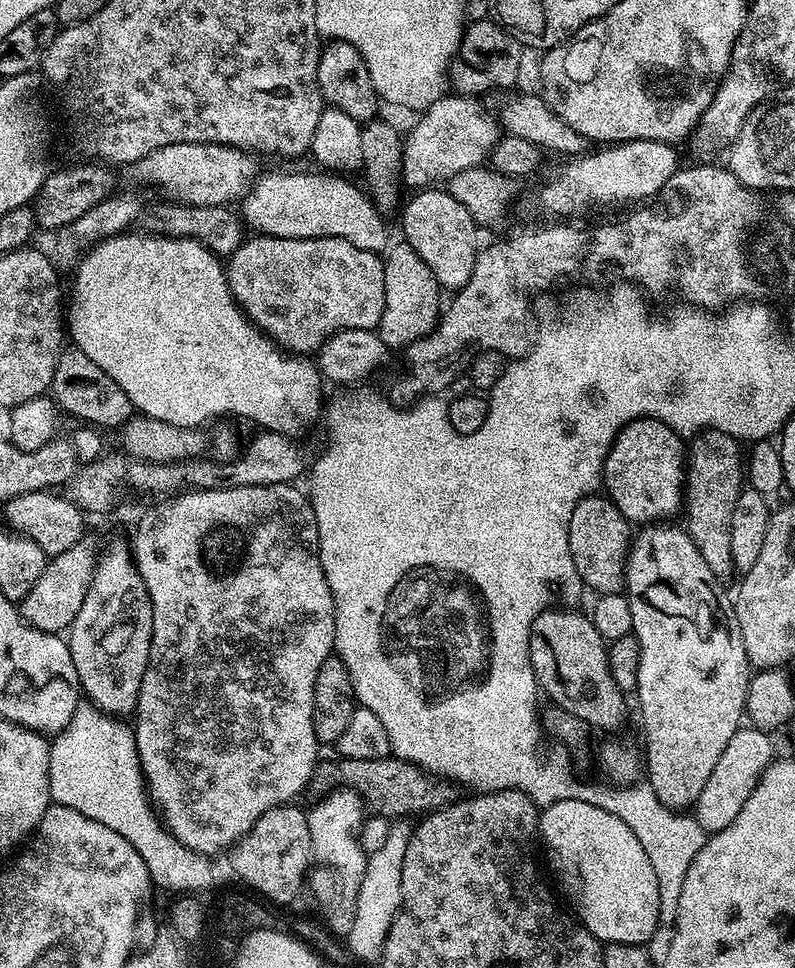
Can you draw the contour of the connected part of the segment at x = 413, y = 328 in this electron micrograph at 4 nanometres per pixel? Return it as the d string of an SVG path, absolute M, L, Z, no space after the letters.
M407 241L393 243L386 252L383 268L383 282L386 289L386 302L383 304L382 318L379 320L376 333L389 349L406 348L414 341L420 340L432 331L442 314L442 289L422 258Z

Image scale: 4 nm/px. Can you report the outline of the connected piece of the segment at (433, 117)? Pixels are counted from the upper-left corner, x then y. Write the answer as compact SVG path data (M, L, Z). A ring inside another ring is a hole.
M445 94L426 109L419 113L420 121L413 126L402 140L402 151L400 154L400 175L403 183L412 187L412 190L420 190L425 186L435 185L436 180L441 182L457 176L462 170L479 168L489 159L492 147L500 141L502 129L497 117L488 112L480 105L479 99L470 96L458 96Z

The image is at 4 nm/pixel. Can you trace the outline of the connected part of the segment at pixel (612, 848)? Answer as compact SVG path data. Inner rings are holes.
M563 800L543 809L538 816L538 836L544 839L556 876L576 907L575 915L588 933L605 945L647 945L660 924L658 883L654 870L634 833L622 820L606 810L578 800Z

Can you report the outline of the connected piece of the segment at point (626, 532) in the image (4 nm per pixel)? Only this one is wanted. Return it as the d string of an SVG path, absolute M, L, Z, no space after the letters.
M607 495L584 496L576 503L568 519L568 541L574 570L578 570L585 589L593 588L593 593L605 596L625 587L628 550L632 547L633 535L633 525Z

